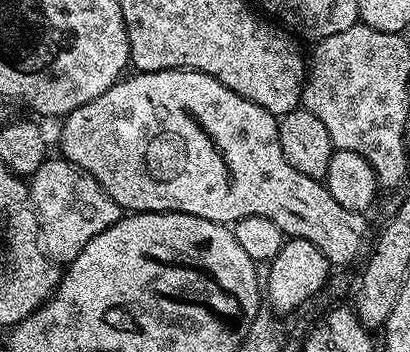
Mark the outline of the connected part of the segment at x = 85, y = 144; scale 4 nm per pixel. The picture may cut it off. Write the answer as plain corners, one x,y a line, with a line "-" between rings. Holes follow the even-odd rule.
160,70
143,74
140,72
130,73
122,77
121,81
116,82
107,92
100,94
95,100
75,108
71,113
64,115
63,123
65,127
61,130
61,150
60,153
69,162
74,162
79,168
83,168
91,175
97,183
104,188
107,196
119,204
122,211
140,212
142,214
166,214
169,210
176,214
186,214
187,216
199,216
203,220
211,220
222,224
232,224
243,220
249,216
263,216
277,224
282,233
289,238
302,238
311,240
323,256
327,256
330,267
349,268
352,262
360,263
366,257
367,251
371,246
371,234
369,238
369,222
365,219
366,215
362,212
351,212
351,208
343,208
343,204
335,201
335,196
325,187
324,181
303,176
291,164
287,164
287,156
283,156
283,148
279,144
279,132
277,131
278,119
271,112
259,108
251,100
231,92
219,80
207,76
198,70
-
197,122
209,122
205,127
201,127

